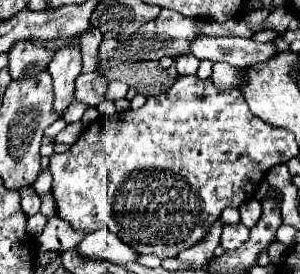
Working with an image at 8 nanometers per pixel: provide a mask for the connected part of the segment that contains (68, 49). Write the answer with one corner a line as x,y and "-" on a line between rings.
65,44
55,50
55,58
49,62
49,74
53,76
53,90
55,90
55,110
63,114
63,110
75,100
75,78
81,74
81,50
75,44

